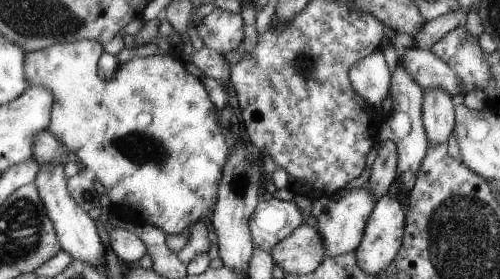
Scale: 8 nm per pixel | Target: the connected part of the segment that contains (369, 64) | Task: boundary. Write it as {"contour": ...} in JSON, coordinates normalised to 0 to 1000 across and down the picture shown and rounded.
{"contour":[[[764,186],[740,190],[722,215],[714,215],[706,226],[700,247],[698,269],[704,308],[722,348],[730,351],[742,376],[762,380],[762,366],[774,348],[774,333],[782,333],[782,262],[778,262],[778,240],[770,201]]]}

